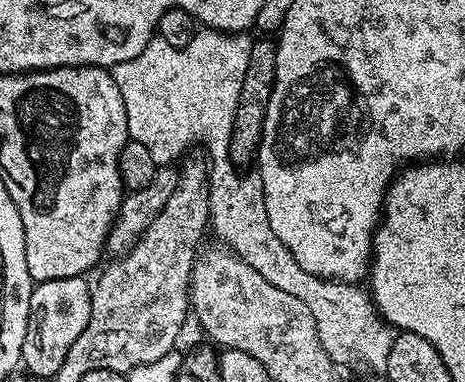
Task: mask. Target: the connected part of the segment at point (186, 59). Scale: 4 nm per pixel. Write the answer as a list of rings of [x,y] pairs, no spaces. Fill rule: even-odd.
[[[204,28],[196,32],[184,49],[152,39],[137,59],[114,66],[113,76],[125,103],[128,138],[144,145],[159,167],[178,162],[194,141],[204,145],[209,158],[209,225],[213,233],[215,229],[223,240],[220,242],[249,263],[257,275],[269,279],[273,287],[297,295],[297,299],[313,311],[321,343],[332,358],[343,362],[350,357],[360,357],[371,365],[375,357],[386,359],[389,355],[389,347],[393,347],[396,339],[392,326],[379,316],[375,302],[364,290],[363,293],[359,290],[358,284],[315,277],[302,269],[269,225],[263,185],[258,176],[242,177],[231,159],[233,123],[237,119],[241,83],[245,83],[245,71],[249,67],[252,40],[250,32],[228,35]]]

